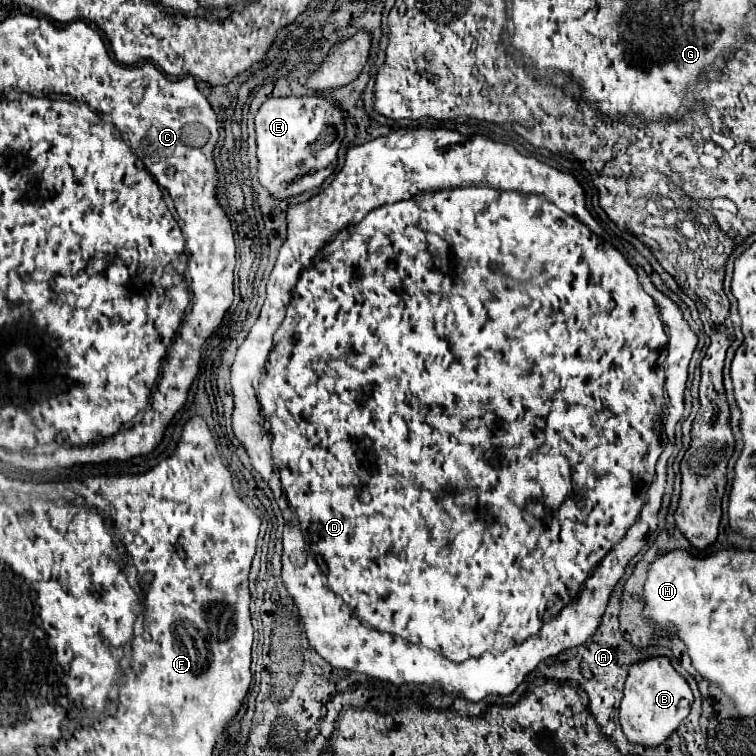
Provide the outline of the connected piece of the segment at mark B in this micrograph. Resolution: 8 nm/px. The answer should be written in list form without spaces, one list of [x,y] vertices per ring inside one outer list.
[[[666,657],[636,661],[628,667],[628,677],[624,683],[624,699],[620,705],[622,731],[632,743],[646,747],[660,745],[688,717],[692,701],[694,697],[688,683],[682,675],[678,675]]]

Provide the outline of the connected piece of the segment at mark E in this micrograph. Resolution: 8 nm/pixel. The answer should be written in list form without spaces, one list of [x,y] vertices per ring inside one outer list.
[[[312,95],[312,97],[276,97],[262,103],[256,113],[256,155],[258,155],[258,179],[278,199],[286,199],[304,191],[310,191],[334,171],[336,153],[344,139],[344,111],[332,97]]]

